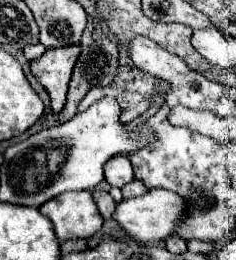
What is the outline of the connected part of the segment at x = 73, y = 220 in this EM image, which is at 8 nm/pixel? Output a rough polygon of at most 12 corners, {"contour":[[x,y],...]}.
{"contour":[[89,191],[61,193],[39,211],[59,241],[89,239],[103,225]]}

